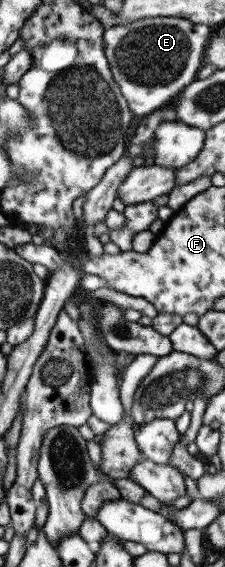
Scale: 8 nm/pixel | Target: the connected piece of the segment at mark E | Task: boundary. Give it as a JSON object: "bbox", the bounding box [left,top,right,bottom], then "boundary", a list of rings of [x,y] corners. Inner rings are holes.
{"bbox":[103,17,209,116],"boundary":[[[171,17],[137,19],[103,29],[103,51],[117,87],[125,98],[132,115],[146,116],[169,104],[183,89],[197,78],[202,67],[203,52],[209,41],[209,26]]]}

